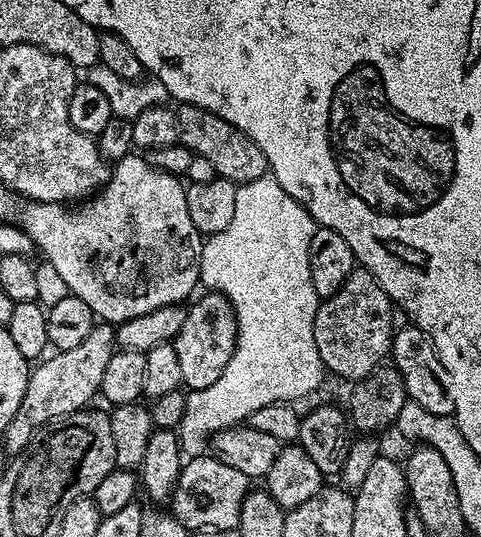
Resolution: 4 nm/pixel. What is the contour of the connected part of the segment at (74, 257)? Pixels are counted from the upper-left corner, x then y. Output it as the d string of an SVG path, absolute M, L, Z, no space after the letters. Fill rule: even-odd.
M128 155L121 160L114 162L111 170L111 179L94 194L86 203L44 203L41 201L28 200L19 209L19 229L31 236L31 244L36 250L40 249L42 260L53 263L57 267L61 279L65 279L67 292L70 296L85 299L89 307L96 311L102 309L131 309L127 311L150 311L169 307L186 302L192 296L195 284L200 284L199 264L201 263L201 251L205 237L199 233L197 227L193 225L192 216L189 215L189 208L186 202L186 188L184 182L174 173L167 173L164 169L157 169L150 160L143 155Z

